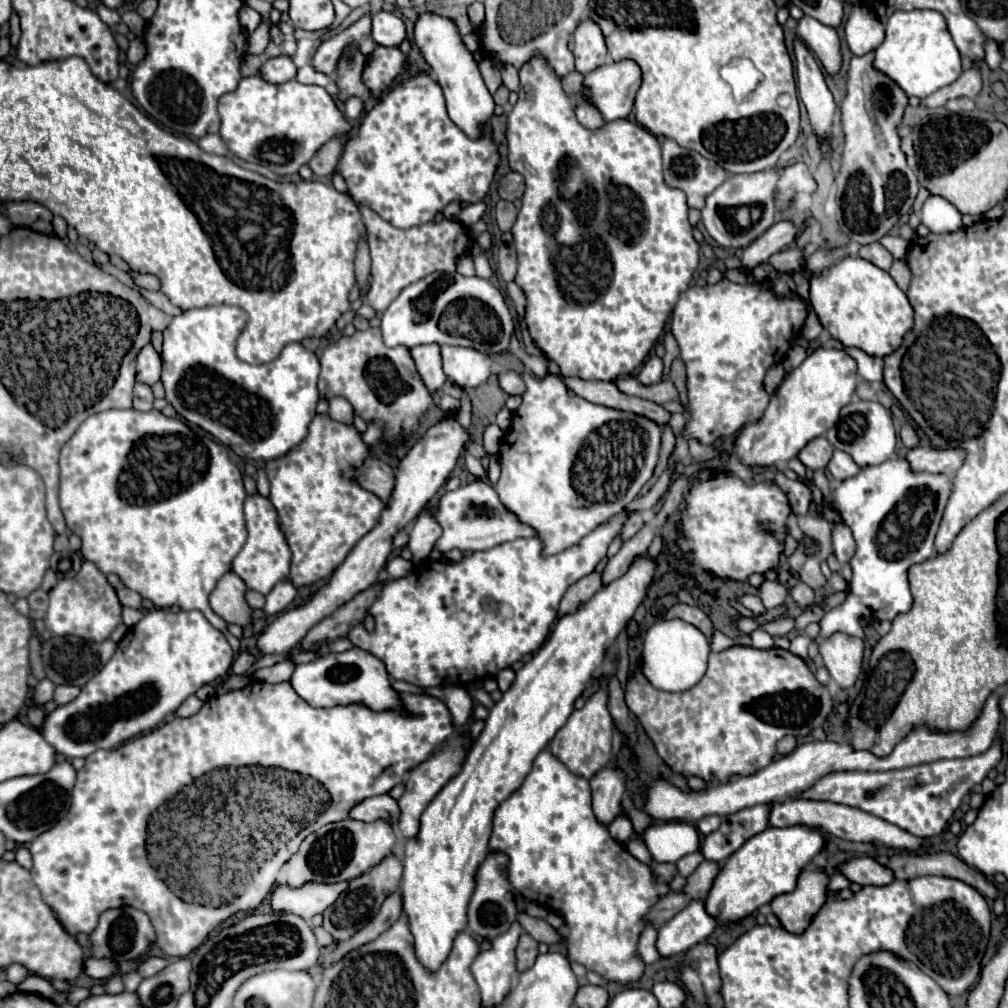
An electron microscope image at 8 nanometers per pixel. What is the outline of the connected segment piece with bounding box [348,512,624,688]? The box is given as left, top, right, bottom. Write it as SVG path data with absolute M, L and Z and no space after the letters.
M624 512L606 524L600 524L572 548L554 556L542 556L542 544L538 538L518 538L490 550L472 552L460 562L426 560L408 576L388 580L382 588L378 600L370 608L370 614L376 620L374 634L368 634L364 626L356 626L350 630L348 638L354 646L382 660L392 678L406 680L422 688L466 686L482 678L496 678L500 670L510 668L514 662L536 652L544 644L550 634L550 626L558 618L558 604L566 588L590 574L596 564L606 558L608 544L622 530L622 524Z

